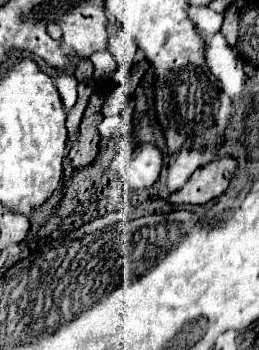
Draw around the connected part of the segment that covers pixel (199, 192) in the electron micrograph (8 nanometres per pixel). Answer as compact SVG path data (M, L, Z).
M223 157L223 159L215 159L203 167L199 167L189 181L175 193L171 193L171 197L167 199L167 203L171 205L203 205L215 197L219 197L227 185L229 179L235 175L237 163L231 157Z

